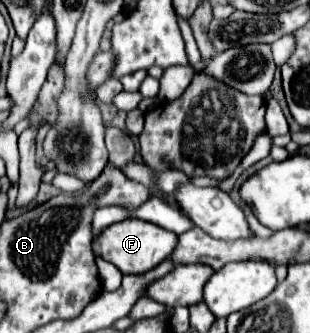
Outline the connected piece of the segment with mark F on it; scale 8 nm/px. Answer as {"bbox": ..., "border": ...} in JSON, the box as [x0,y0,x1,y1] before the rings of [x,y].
{"bbox":[94,218,178,274],"border":[[[128,218],[118,224],[108,226],[94,242],[94,254],[102,256],[104,260],[112,262],[122,274],[144,274],[146,270],[152,270],[162,260],[170,258],[178,244],[178,236],[174,232],[168,232],[164,228],[158,228],[156,224]]]}

